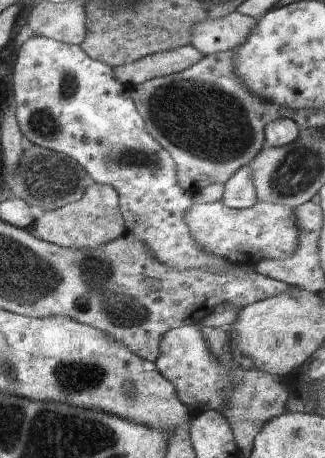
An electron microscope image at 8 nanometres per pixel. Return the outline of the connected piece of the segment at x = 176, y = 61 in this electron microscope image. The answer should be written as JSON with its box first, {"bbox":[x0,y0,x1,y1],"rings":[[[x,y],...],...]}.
{"bbox":[113,46,201,85],"rings":[[[193,46],[154,53],[133,63],[113,67],[114,78],[125,85],[139,85],[156,77],[182,72],[201,60],[201,54]]]}

